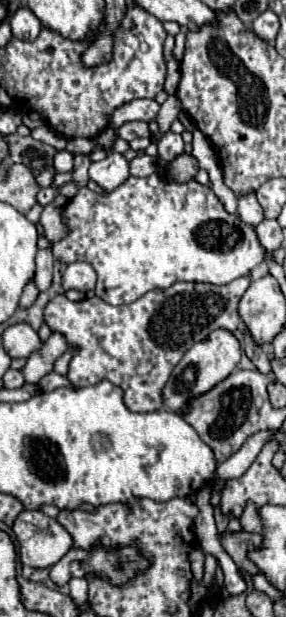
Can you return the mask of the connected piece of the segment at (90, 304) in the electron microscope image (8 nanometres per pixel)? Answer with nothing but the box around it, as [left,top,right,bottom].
[44,275,250,413]

